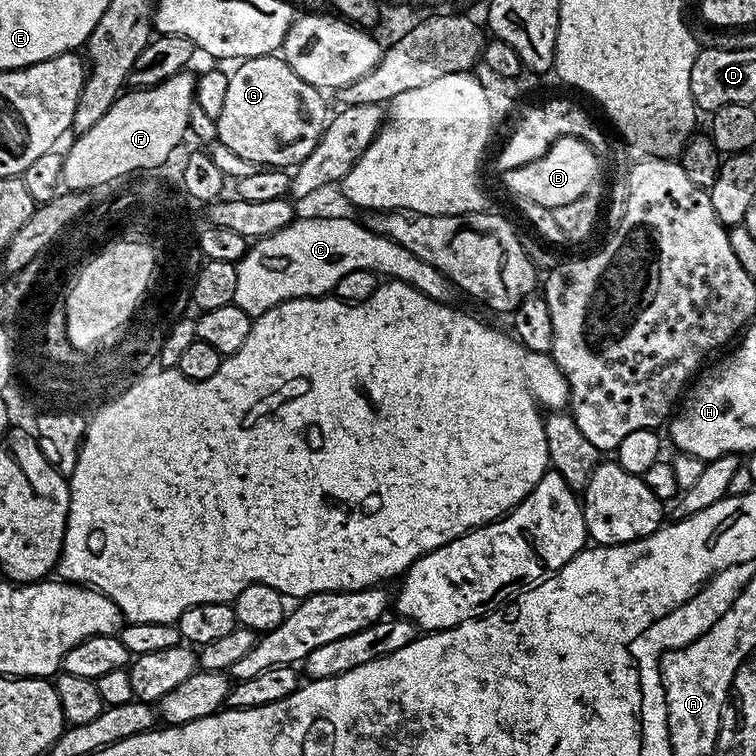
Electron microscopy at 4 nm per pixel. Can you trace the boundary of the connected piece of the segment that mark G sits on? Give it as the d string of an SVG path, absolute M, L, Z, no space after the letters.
M280 54L242 60L233 68L226 102L216 119L217 141L261 168L295 169L318 146L330 119L325 93L310 82L302 82Z

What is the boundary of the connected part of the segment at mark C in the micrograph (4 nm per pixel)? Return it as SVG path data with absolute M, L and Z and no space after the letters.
M344 216L293 219L282 230L255 241L235 265L238 286L234 289L232 303L253 318L287 300L329 295L338 278L350 274L350 270L370 270L377 277L400 280L414 286L431 300L444 302L449 299L450 285L441 272L434 270L434 266L422 262L422 258L414 258L406 246L398 246L398 242L374 234L359 219L347 220Z

